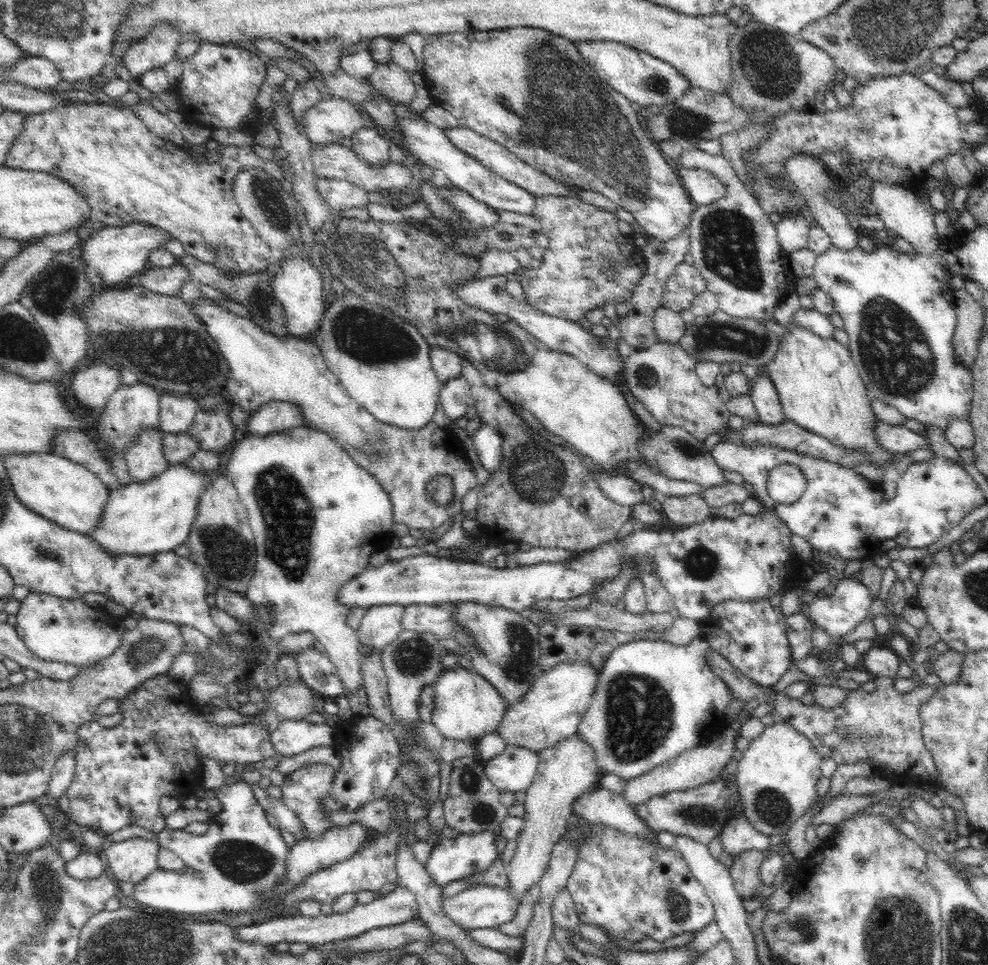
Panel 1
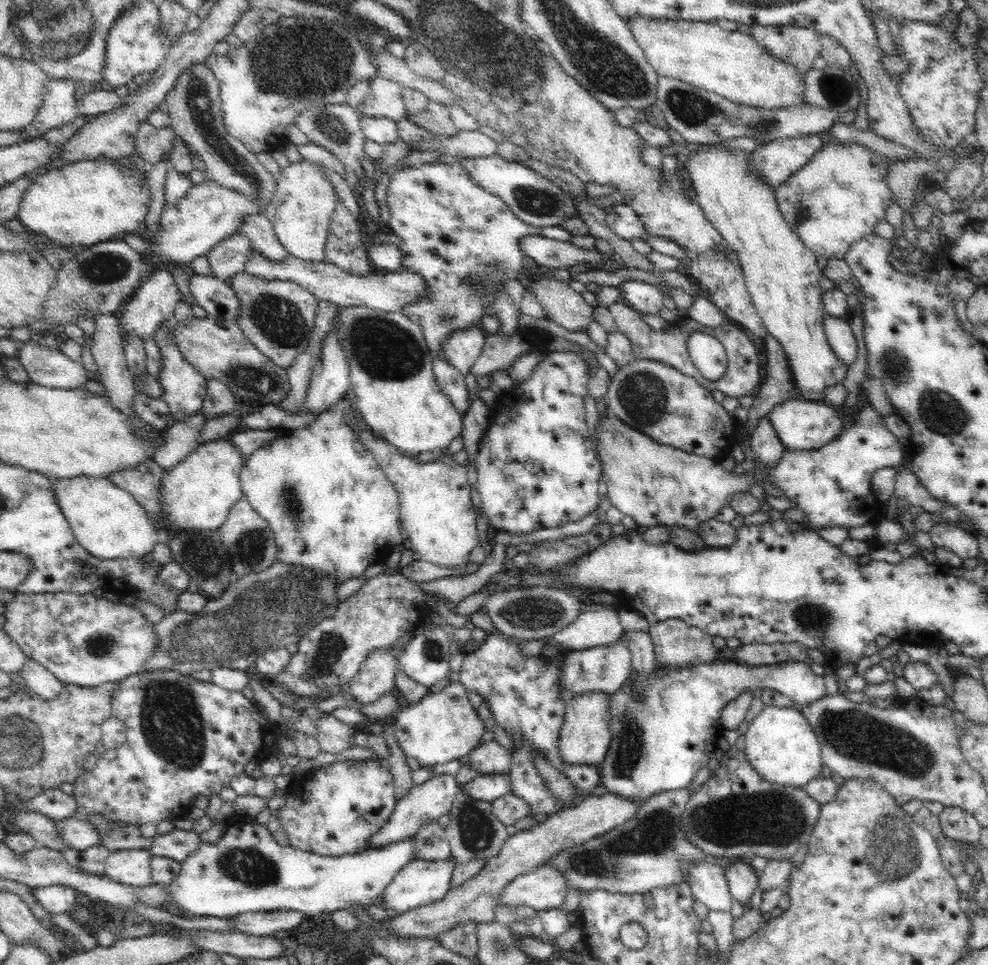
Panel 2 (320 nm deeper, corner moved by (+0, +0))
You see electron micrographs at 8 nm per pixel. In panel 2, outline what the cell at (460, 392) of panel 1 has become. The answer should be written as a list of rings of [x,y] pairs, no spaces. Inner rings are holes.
[[[436,160],[431,164],[418,163],[398,169],[389,178],[386,204],[390,211],[388,226],[396,237],[400,237],[398,249],[402,253],[402,266],[396,271],[410,271],[424,279],[424,296],[414,303],[406,304],[400,312],[420,327],[432,357],[434,376],[442,392],[448,395],[458,412],[466,412],[469,396],[466,381],[464,375],[443,356],[443,342],[454,331],[474,327],[481,322],[486,314],[485,309],[493,307],[500,298],[499,290],[508,281],[518,281],[518,276],[524,272],[524,263],[530,260],[522,252],[520,242],[526,236],[544,235],[540,227],[520,220],[500,197],[472,181],[468,170],[459,163],[446,164]]]

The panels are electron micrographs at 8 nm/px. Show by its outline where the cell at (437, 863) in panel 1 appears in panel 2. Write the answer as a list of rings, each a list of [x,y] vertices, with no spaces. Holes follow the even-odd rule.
[[[452,857],[447,861],[414,859],[404,866],[383,890],[378,906],[381,906],[384,910],[400,914],[444,898],[449,891],[450,876],[452,876],[454,865],[455,862]]]

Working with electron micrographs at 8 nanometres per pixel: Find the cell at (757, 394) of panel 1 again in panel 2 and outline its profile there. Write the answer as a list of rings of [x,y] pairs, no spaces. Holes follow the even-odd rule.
[[[767,416],[761,418],[758,426],[752,431],[750,442],[750,450],[758,462],[760,470],[766,467],[770,467],[770,469],[775,467],[785,452],[785,447],[778,439],[778,435],[776,435]]]

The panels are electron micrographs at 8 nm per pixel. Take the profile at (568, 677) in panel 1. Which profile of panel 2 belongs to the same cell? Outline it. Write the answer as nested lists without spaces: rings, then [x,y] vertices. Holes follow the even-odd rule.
[[[625,633],[612,645],[599,645],[593,648],[573,650],[564,656],[562,666],[562,697],[568,702],[582,692],[604,692],[612,694],[624,688],[632,678],[632,652],[628,648]]]

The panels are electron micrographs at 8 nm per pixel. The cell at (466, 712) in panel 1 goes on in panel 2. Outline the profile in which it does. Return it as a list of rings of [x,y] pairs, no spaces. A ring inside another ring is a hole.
[[[442,684],[440,692],[429,693],[420,701],[404,707],[393,719],[394,739],[404,755],[415,759],[420,767],[434,769],[436,764],[456,760],[478,745],[484,732],[484,722],[472,708],[469,693],[460,684]]]

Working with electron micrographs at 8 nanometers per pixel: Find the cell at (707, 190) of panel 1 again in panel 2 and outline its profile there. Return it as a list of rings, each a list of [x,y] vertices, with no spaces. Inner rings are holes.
[[[819,134],[779,138],[759,145],[749,153],[752,167],[758,169],[764,181],[772,187],[781,186],[822,148]]]

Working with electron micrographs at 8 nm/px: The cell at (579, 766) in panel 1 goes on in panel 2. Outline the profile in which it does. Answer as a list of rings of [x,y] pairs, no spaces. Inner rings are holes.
[[[582,692],[566,702],[565,720],[559,735],[559,753],[568,764],[594,764],[600,766],[611,748],[612,723],[610,723],[612,694]]]

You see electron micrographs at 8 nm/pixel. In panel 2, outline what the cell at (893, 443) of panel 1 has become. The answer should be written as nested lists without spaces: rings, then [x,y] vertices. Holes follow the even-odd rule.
[[[785,400],[777,404],[768,414],[768,419],[778,435],[778,439],[789,452],[800,452],[821,448],[829,444],[846,428],[847,413],[840,413],[837,408],[826,401]]]

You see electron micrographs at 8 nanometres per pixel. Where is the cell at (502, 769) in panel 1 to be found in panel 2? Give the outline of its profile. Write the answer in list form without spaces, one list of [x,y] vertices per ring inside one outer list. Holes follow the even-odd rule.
[[[477,775],[476,778],[466,784],[462,784],[461,791],[467,798],[490,802],[509,793],[509,776],[504,775]]]

